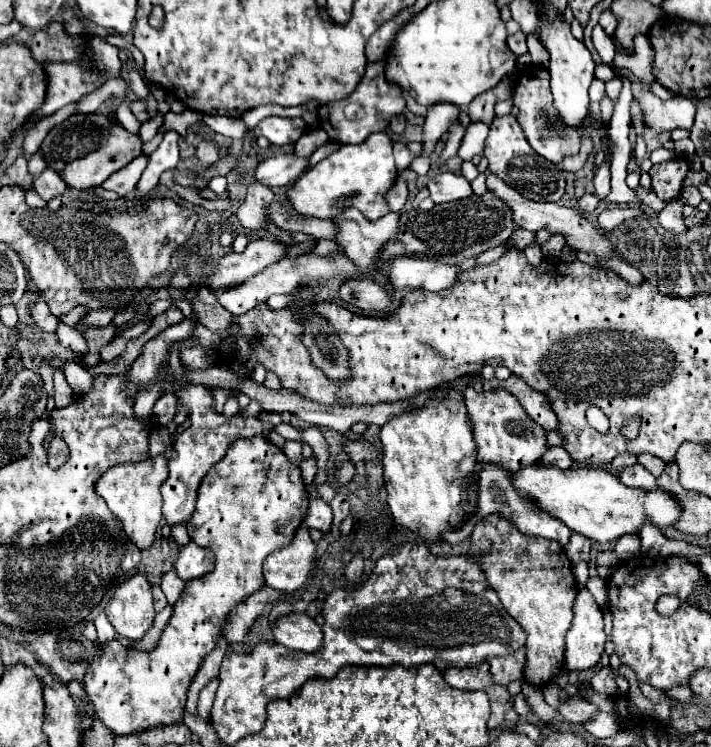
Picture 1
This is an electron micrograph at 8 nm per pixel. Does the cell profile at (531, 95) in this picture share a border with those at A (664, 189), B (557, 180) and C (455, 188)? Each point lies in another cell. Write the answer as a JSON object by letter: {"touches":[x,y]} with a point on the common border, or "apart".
{"A":"apart","B":{"touches":[532,146]},"C":"apart"}

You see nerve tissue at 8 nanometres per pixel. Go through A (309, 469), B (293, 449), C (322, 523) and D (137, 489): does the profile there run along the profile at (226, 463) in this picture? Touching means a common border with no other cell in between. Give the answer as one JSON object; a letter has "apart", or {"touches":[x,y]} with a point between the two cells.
{"A":{"touches":[301,476]},"B":{"touches":[288,458]},"C":{"touches":[306,510]},"D":"apart"}

